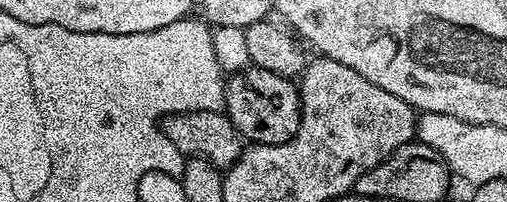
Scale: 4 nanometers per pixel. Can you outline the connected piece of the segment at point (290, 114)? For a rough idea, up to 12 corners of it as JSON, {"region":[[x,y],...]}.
{"region":[[249,65],[224,84],[241,139],[294,137],[302,94],[293,79]]}

